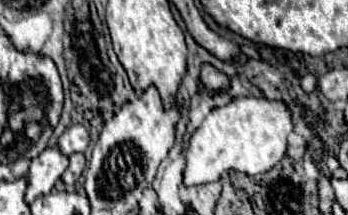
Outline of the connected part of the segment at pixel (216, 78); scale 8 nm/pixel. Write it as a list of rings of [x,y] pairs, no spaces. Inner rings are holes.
[[[205,65],[203,71],[201,71],[201,81],[205,85],[205,91],[209,93],[215,93],[215,91],[225,91],[229,87],[229,79],[219,73],[217,69],[213,69],[211,65]]]

